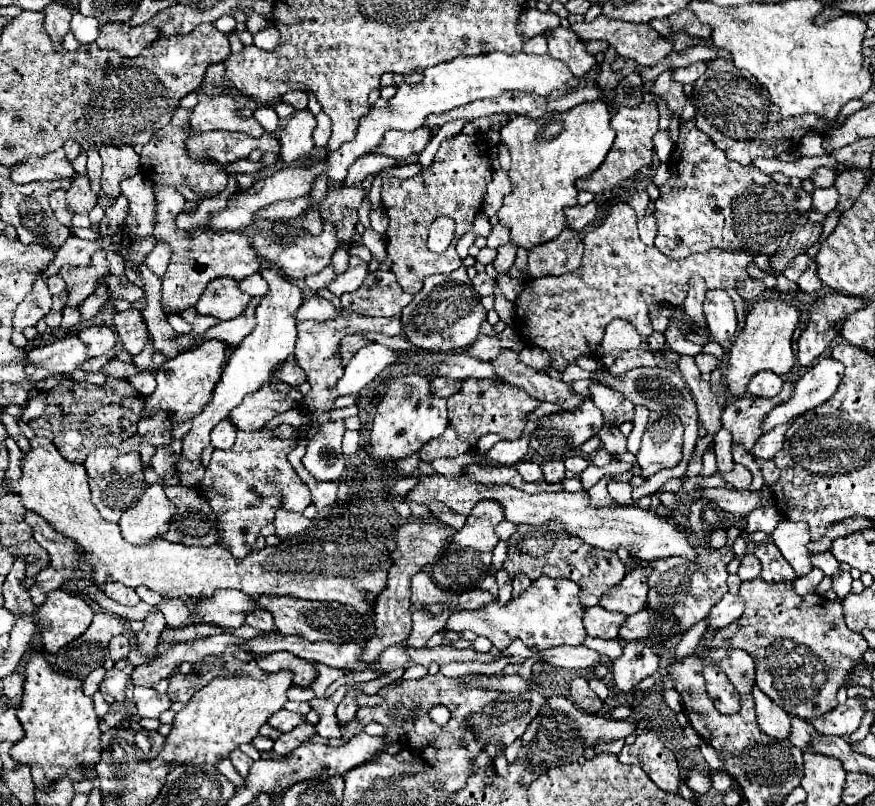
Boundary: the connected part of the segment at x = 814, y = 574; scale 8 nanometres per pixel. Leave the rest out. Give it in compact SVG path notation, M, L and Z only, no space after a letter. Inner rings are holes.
M815 567L807 577L801 577L801 579L795 579L795 581L793 581L793 591L795 591L797 595L815 593L815 591L817 591L817 585L821 583L823 577L825 577L825 573Z

